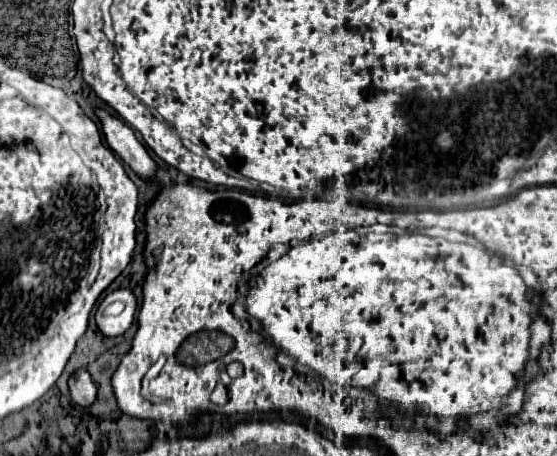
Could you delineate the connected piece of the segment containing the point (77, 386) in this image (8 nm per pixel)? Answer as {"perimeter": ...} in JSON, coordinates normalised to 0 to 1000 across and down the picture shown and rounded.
{"perimeter":[[[138,809],[124,827],[124,857],[127,875],[149,893],[160,893],[174,871],[174,849],[163,836],[163,822],[153,809]]]}

